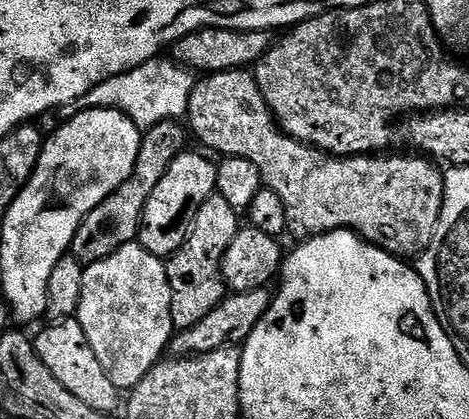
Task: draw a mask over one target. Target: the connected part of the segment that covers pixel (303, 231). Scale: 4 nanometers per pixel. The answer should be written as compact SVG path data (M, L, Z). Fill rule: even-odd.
M245 69L241 70L229 70L228 72L220 72L219 74L207 74L201 80L195 81L194 87L192 88L192 92L190 93L190 99L187 102L186 108L186 116L184 119L185 125L188 127L190 125L190 130L192 133L195 134L196 137L199 138L200 141L203 142L204 145L207 146L210 150L215 150L218 153L218 156L225 156L227 158L242 158L244 161L247 161L248 164L254 166L258 169L258 177L260 179L261 185L265 187L267 190L271 190L272 192L276 192L276 196L280 196L280 200L284 204L284 212L286 213L286 234L292 236L295 234L295 239L298 240L305 240L308 238L315 238L317 234L327 234L328 232L332 232L333 230L349 230L351 234L362 238L363 241L370 243L371 246L378 246L381 250L386 250L387 253L393 254L394 257L400 258L403 260L410 260L413 259L415 256L421 255L422 251L426 249L426 246L432 240L432 236L434 235L434 229L436 228L436 224L438 223L438 216L440 214L440 208L442 207L442 183L444 181L444 174L441 169L431 159L425 156L414 156L418 158L382 158L386 156L359 156L357 158L336 158L333 156L327 156L313 148L307 148L305 145L299 144L285 136L281 133L273 132L272 128L274 129L272 120L272 116L268 110L265 108L265 103L262 100L262 94L258 91L258 83L255 82L253 73L247 72Z

